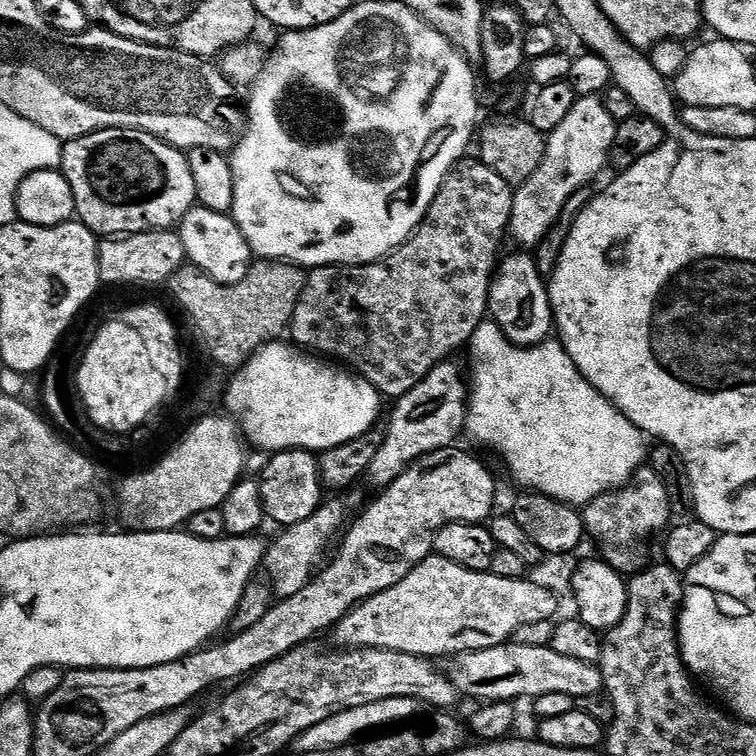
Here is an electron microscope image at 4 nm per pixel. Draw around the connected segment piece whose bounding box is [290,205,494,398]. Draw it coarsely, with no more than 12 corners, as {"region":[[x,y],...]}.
{"region":[[436,244],[311,269],[301,349],[399,398],[488,316],[491,272]]}

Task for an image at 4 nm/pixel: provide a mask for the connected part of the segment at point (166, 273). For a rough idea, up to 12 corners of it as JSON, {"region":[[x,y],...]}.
{"region":[[179,233],[100,243],[100,279],[160,284],[185,265]]}

